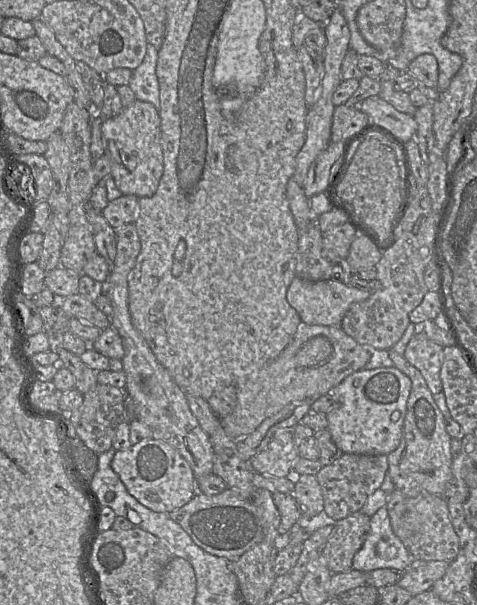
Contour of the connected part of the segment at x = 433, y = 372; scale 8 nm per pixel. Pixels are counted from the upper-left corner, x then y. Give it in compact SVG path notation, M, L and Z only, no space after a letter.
M424 332L415 333L403 356L421 372L433 395L443 391L440 377L443 363L442 346L430 340Z

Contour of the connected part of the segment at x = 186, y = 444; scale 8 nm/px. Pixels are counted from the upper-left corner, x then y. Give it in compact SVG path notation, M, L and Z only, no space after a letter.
M127 223L115 230L116 257L107 278L105 292L110 298L112 316L110 325L122 340L123 371L126 375L125 393L135 405L136 419L151 429L151 437L173 446L189 463L195 479L212 473L214 451L206 432L190 410L186 394L175 383L166 368L157 360L151 348L134 327L128 305L128 275L136 263L141 242L134 223Z

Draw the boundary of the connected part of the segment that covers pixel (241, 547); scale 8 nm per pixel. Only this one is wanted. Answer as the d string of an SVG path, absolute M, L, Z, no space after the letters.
M227 488L212 496L196 493L187 504L170 512L169 516L185 530L197 546L229 562L238 560L264 538L261 509L235 488Z

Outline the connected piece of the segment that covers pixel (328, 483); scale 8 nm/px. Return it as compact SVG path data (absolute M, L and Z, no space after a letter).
M344 453L333 464L323 466L316 477L322 491L325 518L339 521L360 511L367 498L381 487L387 470L387 455Z

